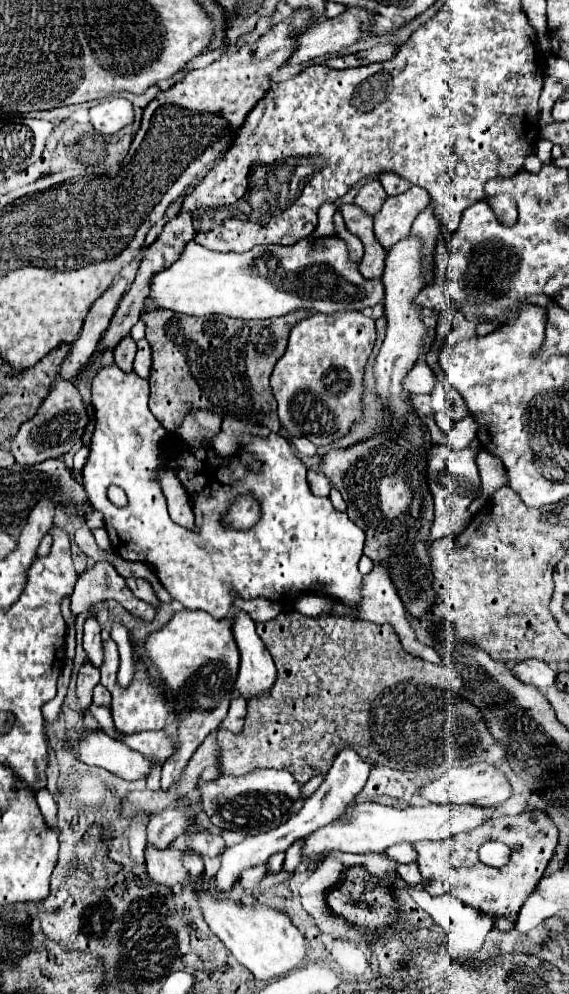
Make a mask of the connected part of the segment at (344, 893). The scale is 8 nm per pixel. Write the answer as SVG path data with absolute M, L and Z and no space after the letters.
M350 867L346 869L342 881L330 889L328 893L328 905L334 915L342 915L346 921L360 929L370 929L370 931L380 931L382 927L394 925L396 923L396 901L390 895L388 881L384 879L374 879L366 873L364 867Z

